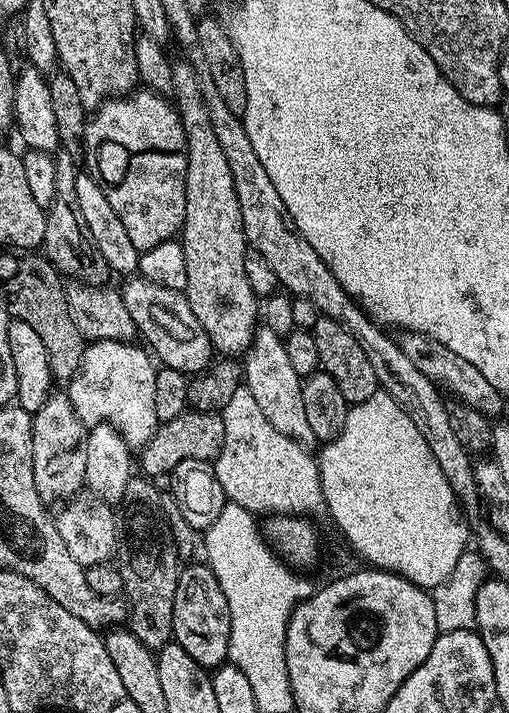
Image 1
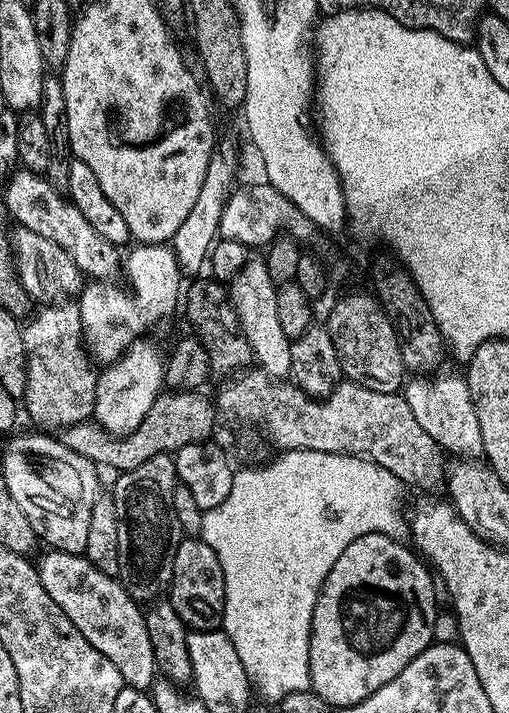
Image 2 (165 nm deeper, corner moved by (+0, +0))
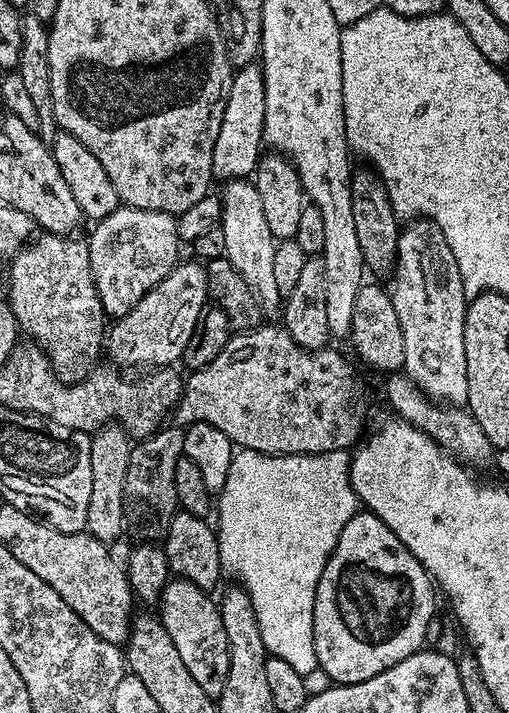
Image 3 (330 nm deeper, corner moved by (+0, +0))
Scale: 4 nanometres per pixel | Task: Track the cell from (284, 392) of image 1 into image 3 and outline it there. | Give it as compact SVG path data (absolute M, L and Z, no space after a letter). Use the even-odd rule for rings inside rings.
M251 179L229 180L223 185L224 197L219 197L222 214L218 224L226 238L224 256L242 274L246 286L250 286L260 302L260 308L266 314L279 313L282 308L282 294L274 282L274 250L277 246L270 234L270 225L266 222L266 213L262 211L262 202L258 199L258 190Z

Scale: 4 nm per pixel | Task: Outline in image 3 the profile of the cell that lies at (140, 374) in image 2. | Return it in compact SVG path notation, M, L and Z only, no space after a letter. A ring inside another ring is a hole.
M177 263L175 268L144 295L142 302L134 306L116 324L107 329L106 352L112 355L111 363L116 366L124 364L152 364L148 366L172 366L183 357L186 342L194 331L194 322L208 300L208 273L205 265Z

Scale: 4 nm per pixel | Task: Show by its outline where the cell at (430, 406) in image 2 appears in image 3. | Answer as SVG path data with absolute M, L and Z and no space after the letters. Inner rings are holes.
M417 218L401 231L392 278L390 295L394 302L394 310L398 310L398 322L402 326L404 375L409 376L437 404L467 405L466 346L462 342L466 307L464 279L458 270L458 262L454 262L454 254L450 254L446 237L442 230L438 230L433 220Z

